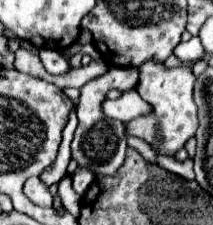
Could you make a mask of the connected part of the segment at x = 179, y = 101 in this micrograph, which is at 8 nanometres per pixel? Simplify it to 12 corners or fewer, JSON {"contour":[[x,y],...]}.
{"contour":[[148,59],[136,91],[152,113],[126,125],[174,155],[196,133],[190,67]]}

